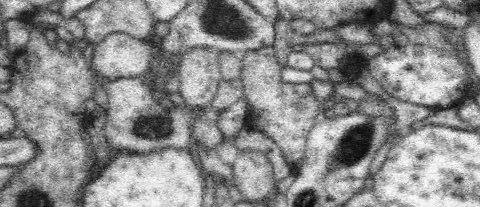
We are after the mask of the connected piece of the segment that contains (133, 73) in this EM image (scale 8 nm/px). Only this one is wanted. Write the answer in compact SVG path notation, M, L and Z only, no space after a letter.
M113 33L95 45L91 65L99 75L109 77L111 81L129 77L143 79L151 73L151 59L151 41L141 41L125 33Z

